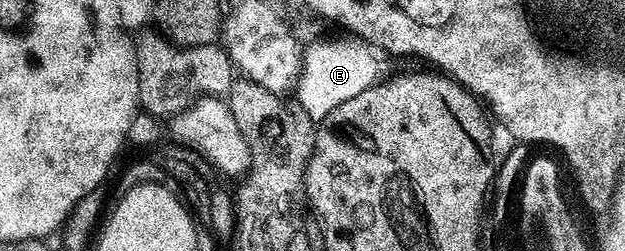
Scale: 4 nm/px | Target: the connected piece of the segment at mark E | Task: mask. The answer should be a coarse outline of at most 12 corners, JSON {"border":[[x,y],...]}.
{"border":[[373,46],[306,47],[297,101],[322,120],[384,81]]}

